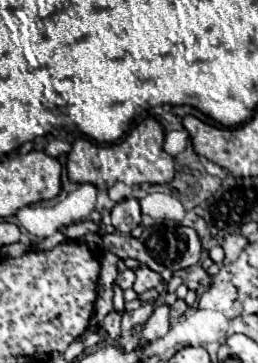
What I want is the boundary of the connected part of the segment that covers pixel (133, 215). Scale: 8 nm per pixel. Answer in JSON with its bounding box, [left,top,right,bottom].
[112,198,140,234]

